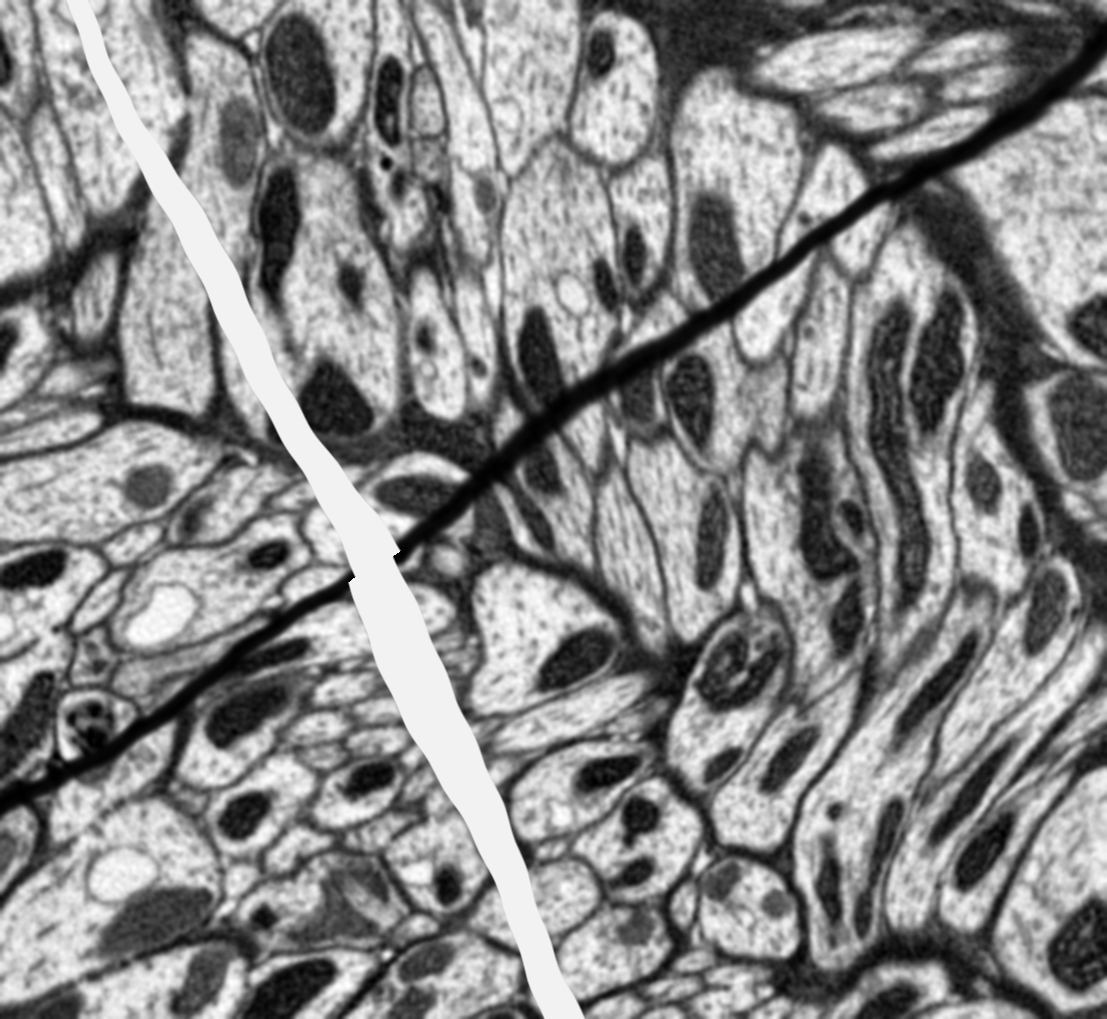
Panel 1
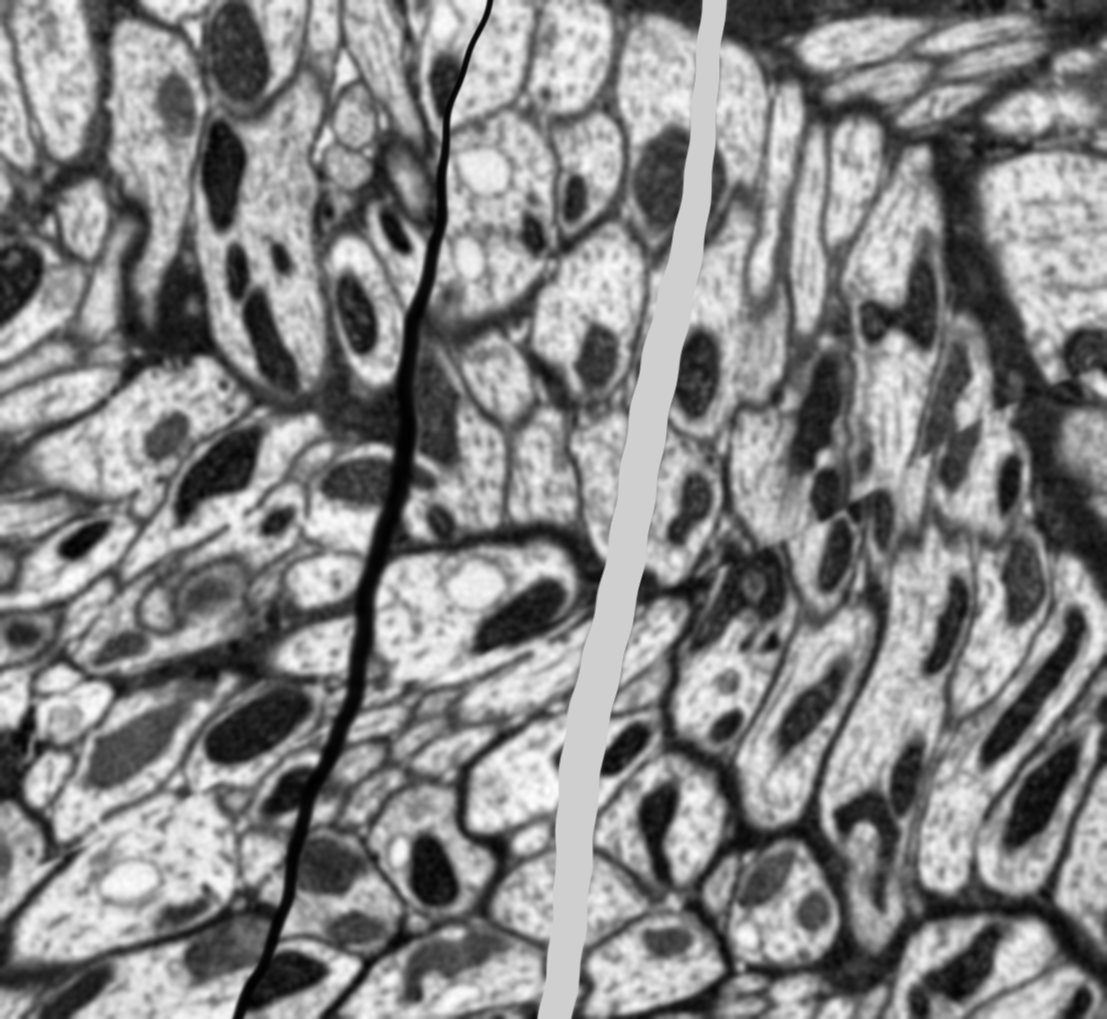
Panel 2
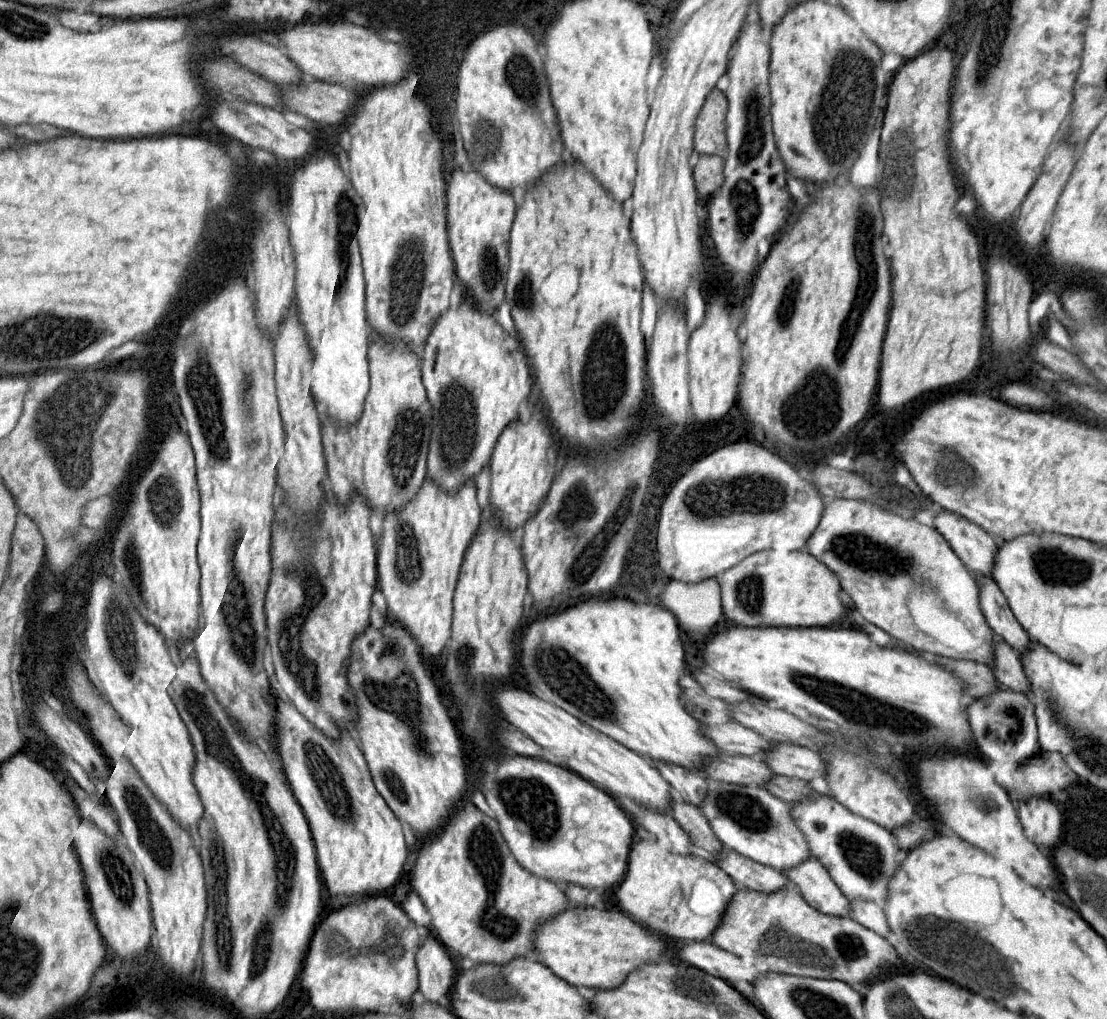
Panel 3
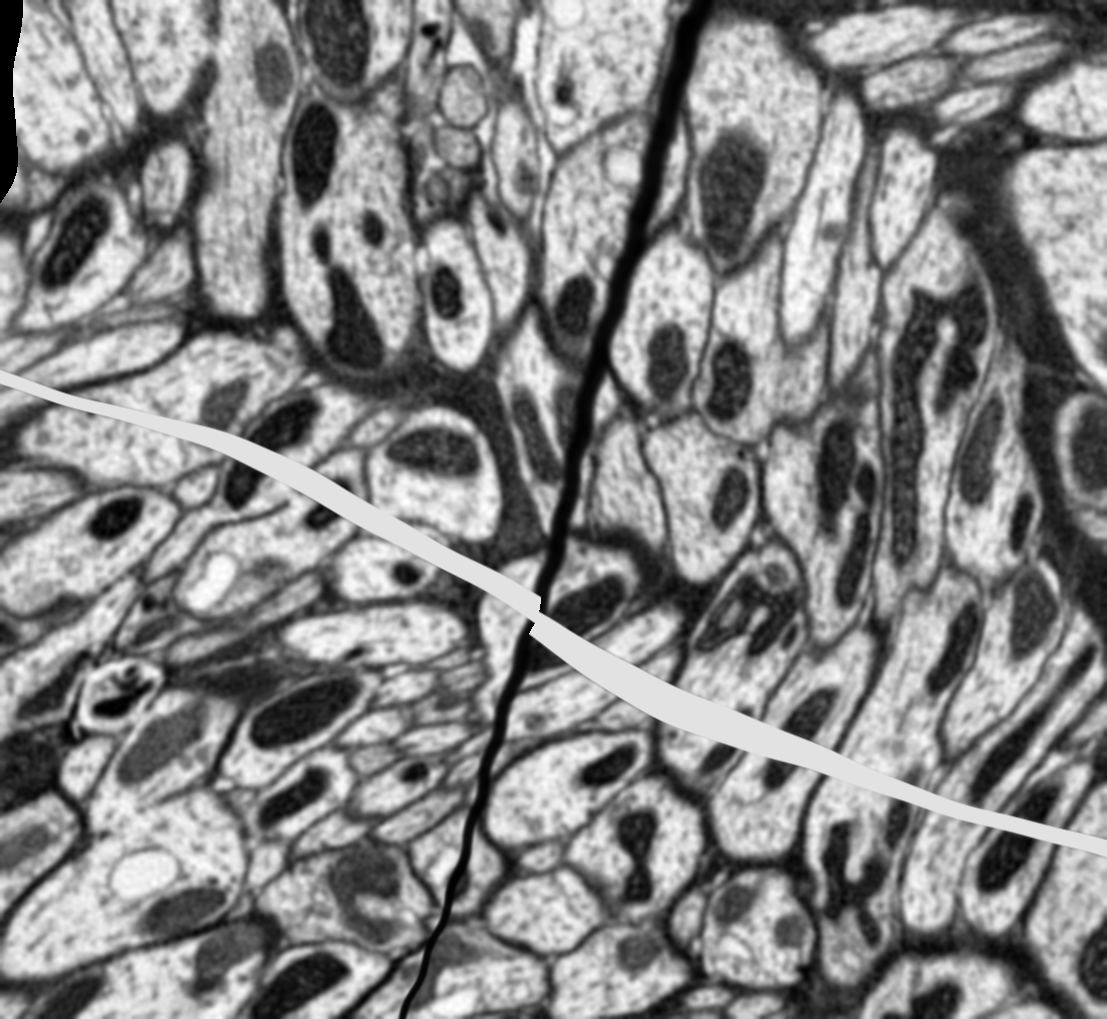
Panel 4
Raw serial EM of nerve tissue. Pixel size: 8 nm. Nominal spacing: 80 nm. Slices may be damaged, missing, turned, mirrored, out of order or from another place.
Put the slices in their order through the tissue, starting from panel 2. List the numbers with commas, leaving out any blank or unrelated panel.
2, 4, 1, 3

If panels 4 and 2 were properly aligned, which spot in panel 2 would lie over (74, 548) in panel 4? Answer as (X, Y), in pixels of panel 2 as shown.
(23, 578)

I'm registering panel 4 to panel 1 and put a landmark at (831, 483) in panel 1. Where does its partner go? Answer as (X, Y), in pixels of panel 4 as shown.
(846, 480)

